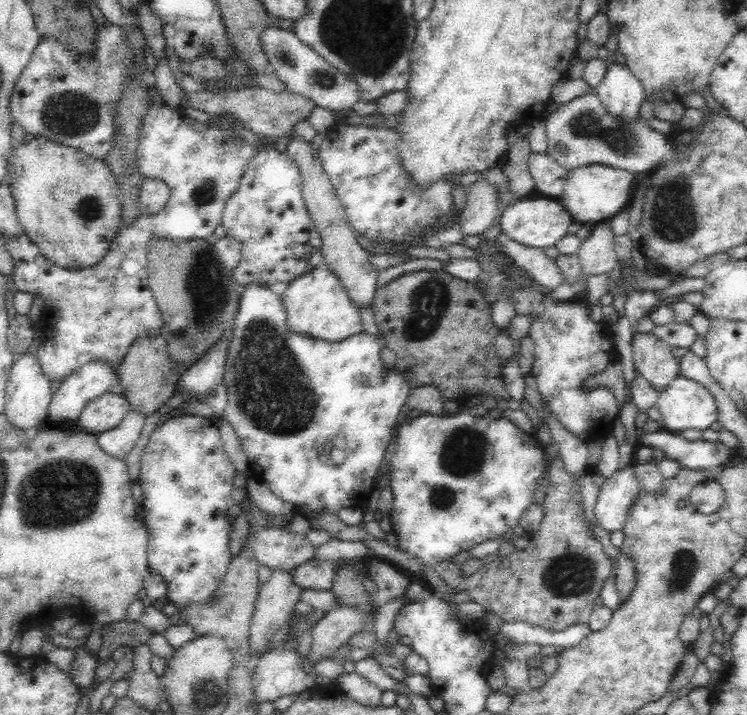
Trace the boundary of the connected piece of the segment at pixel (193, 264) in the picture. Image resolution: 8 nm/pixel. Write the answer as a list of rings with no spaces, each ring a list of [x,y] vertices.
[[[152,237],[147,248],[147,276],[156,305],[163,315],[164,325],[160,338],[167,341],[169,358],[188,368],[196,364],[222,336],[226,336],[235,324],[240,294],[236,290],[238,283],[233,279],[233,269],[226,268],[223,262],[218,260],[214,245],[210,245],[206,239],[180,241]]]

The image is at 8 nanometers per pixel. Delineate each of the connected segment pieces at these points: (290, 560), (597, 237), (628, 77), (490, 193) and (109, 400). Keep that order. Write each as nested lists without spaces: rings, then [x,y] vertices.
[[[264,527],[254,531],[247,542],[260,564],[271,570],[286,569],[310,561],[316,548],[308,541],[306,534],[292,533],[278,527]]]
[[[608,221],[592,225],[590,236],[582,240],[577,252],[582,271],[587,276],[609,273],[618,262],[614,245],[615,236]]]
[[[607,64],[602,82],[595,93],[604,108],[622,123],[636,123],[640,117],[640,104],[646,101],[642,83],[624,64]]]
[[[481,177],[467,188],[466,206],[459,216],[464,236],[476,236],[493,226],[497,215],[498,196],[496,187]]]
[[[106,392],[84,406],[78,424],[81,430],[93,433],[114,428],[130,412],[130,406],[123,394]]]

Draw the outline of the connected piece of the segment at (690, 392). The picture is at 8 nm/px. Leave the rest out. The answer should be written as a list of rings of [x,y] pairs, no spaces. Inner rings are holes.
[[[680,374],[675,380],[670,382],[666,390],[659,394],[656,407],[662,415],[665,424],[664,428],[669,431],[680,432],[688,428],[703,431],[706,428],[710,428],[717,421],[716,418],[718,418],[715,396],[702,384],[685,378],[685,376]]]

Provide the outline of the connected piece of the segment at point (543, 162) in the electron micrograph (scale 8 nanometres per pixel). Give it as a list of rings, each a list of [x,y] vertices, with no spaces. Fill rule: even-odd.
[[[530,153],[529,173],[534,179],[536,194],[556,198],[562,194],[568,171],[546,153]]]

